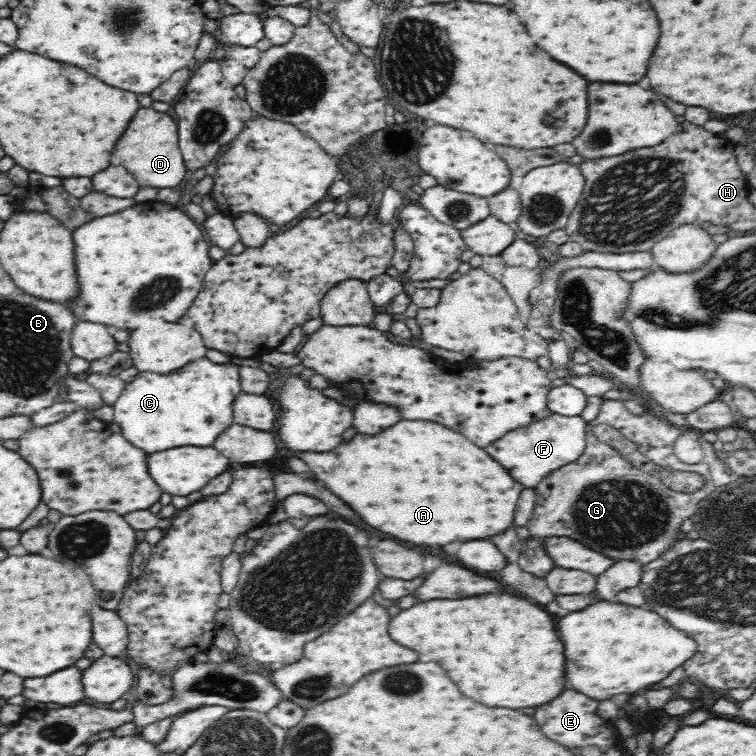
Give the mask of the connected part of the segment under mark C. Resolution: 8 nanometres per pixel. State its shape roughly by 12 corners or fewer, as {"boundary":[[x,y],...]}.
{"boundary":[[239,366],[139,372],[112,424],[147,454],[212,446]]}

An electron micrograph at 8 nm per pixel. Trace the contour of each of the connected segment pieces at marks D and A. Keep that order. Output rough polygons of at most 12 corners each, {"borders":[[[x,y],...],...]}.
{"borders":[[[140,108],[112,164],[150,188],[174,188],[186,166],[176,124]],[[400,420],[290,452],[416,546],[514,522],[522,484],[462,434]]]}

